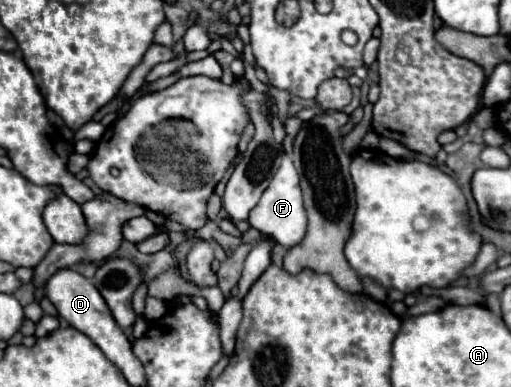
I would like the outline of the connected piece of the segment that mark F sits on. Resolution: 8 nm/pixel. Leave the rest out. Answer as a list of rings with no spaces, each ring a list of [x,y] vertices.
[[[285,153],[283,163],[277,169],[273,181],[261,195],[261,201],[251,209],[249,213],[249,225],[255,227],[263,235],[271,235],[279,245],[283,247],[293,247],[301,243],[307,231],[307,213],[303,209],[303,197],[301,197],[301,187],[299,187],[299,175],[295,173],[291,157]]]

